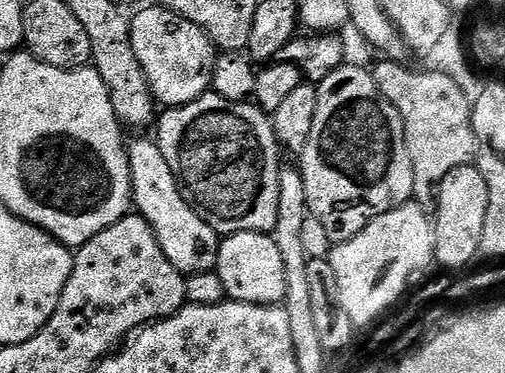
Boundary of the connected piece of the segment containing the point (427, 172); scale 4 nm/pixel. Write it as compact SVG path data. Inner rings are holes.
M387 58L373 65L374 81L380 94L400 114L404 122L404 138L408 146L408 158L412 158L413 203L430 206L437 201L438 187L444 177L456 166L474 164L478 159L478 143L472 106L460 88L444 71L417 72L405 68L406 64Z

